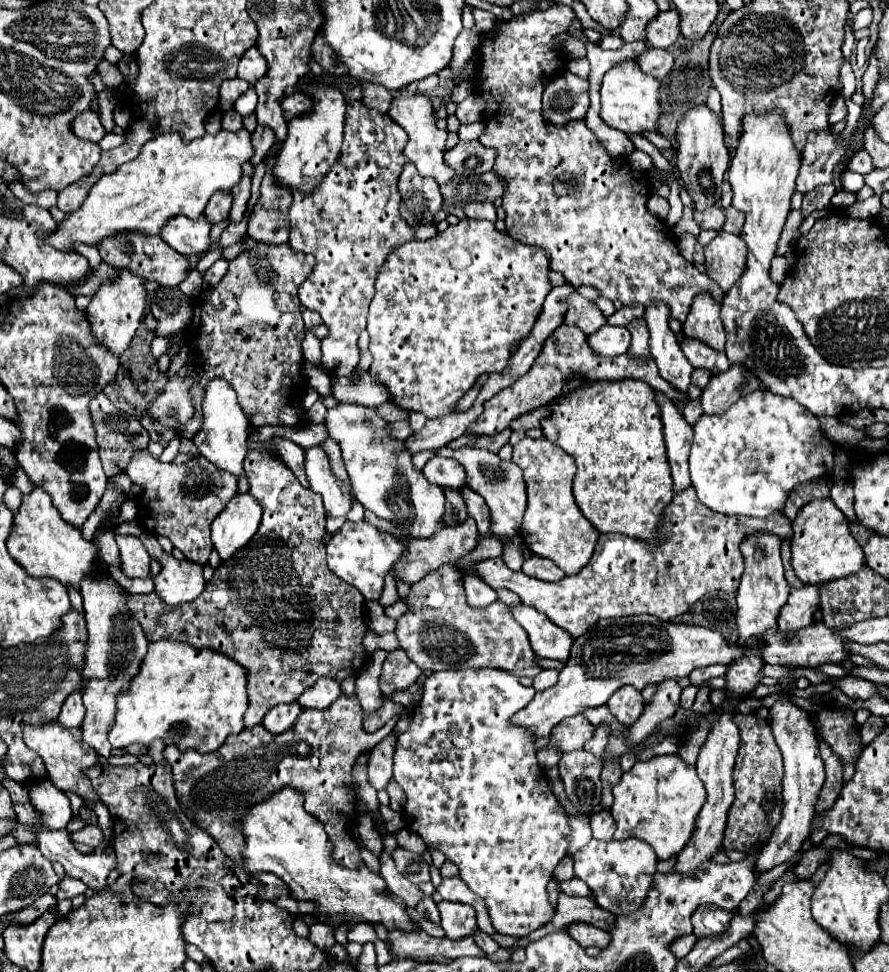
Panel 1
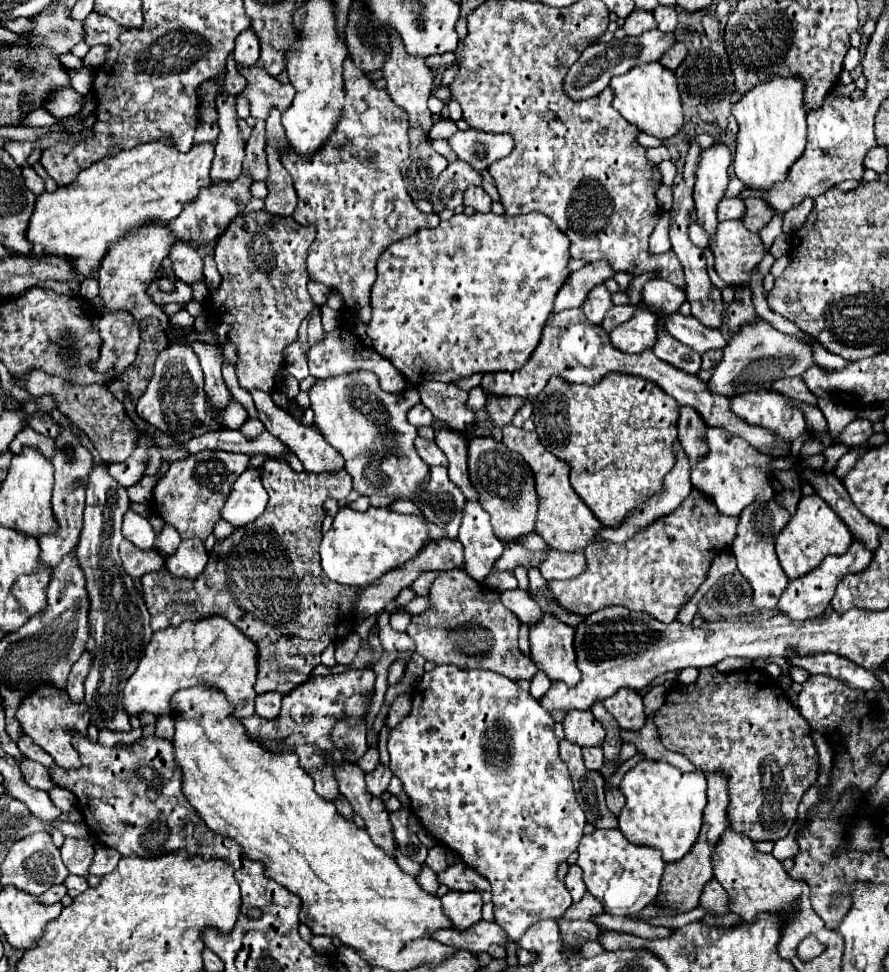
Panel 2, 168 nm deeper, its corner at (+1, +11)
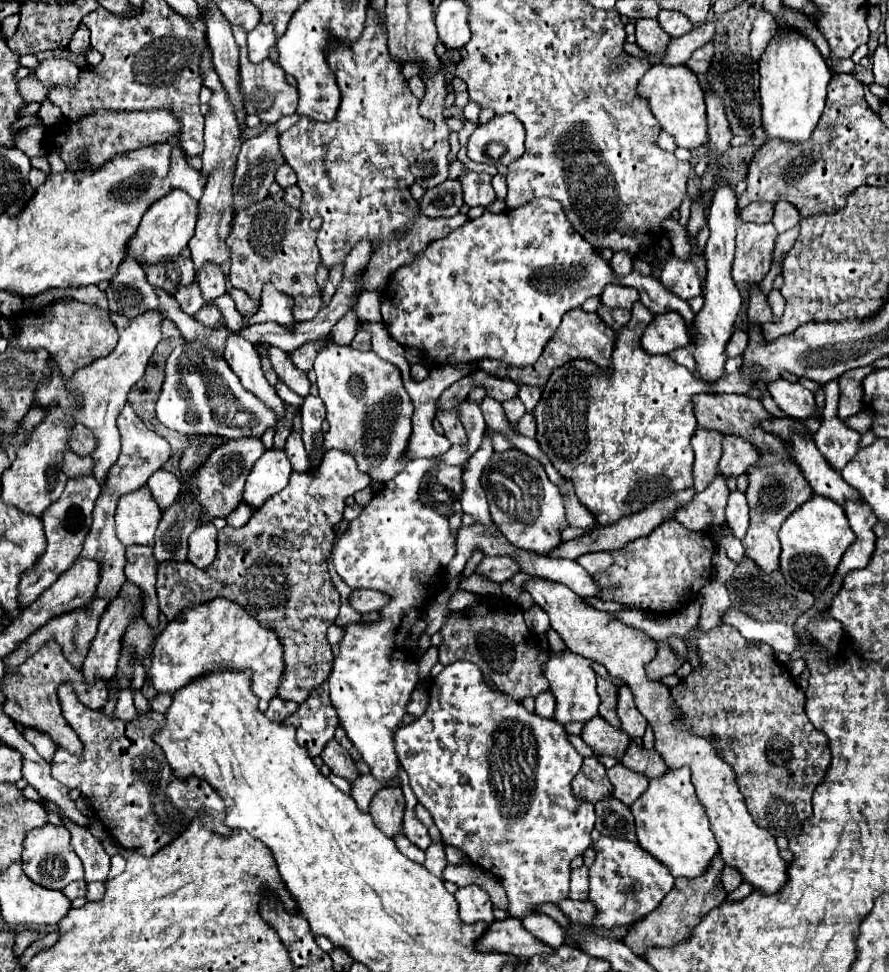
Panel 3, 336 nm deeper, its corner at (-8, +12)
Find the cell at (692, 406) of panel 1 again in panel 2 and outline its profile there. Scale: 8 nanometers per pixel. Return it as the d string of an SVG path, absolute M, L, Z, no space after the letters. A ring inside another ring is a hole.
M690 407L680 409L678 441L680 441L686 457L690 459L690 465L696 465L696 461L700 461L700 457L704 457L704 453L708 453L708 445L704 445L704 421Z

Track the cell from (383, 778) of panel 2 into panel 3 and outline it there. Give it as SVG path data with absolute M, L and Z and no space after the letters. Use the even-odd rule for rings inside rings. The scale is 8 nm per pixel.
M395 788L379 790L373 796L371 808L369 808L373 822L387 836L395 836L399 832L403 822L403 812L405 812L405 798L403 798L403 792Z

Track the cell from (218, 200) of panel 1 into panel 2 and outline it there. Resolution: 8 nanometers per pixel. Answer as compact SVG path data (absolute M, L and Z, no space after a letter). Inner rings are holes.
M220 73L220 77L216 77L218 83L216 109L218 109L220 135L216 139L216 157L210 169L210 177L214 183L234 181L240 175L242 161L244 161L244 145L246 145L238 127L236 97L224 91L224 77L226 73Z

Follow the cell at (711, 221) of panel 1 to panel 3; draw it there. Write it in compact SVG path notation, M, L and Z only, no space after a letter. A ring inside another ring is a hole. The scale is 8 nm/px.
M751 202L749 206L739 210L739 218L743 222L763 224L763 222L771 222L771 216L773 216L773 204L769 202Z

